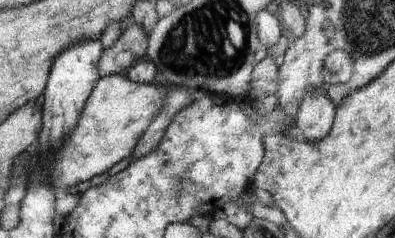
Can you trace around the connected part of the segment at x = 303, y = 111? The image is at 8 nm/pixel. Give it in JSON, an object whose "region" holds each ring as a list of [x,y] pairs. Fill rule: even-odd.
{"region":[[[321,88],[309,91],[297,110],[295,126],[299,136],[308,142],[322,140],[330,131],[335,117],[335,104]]]}

